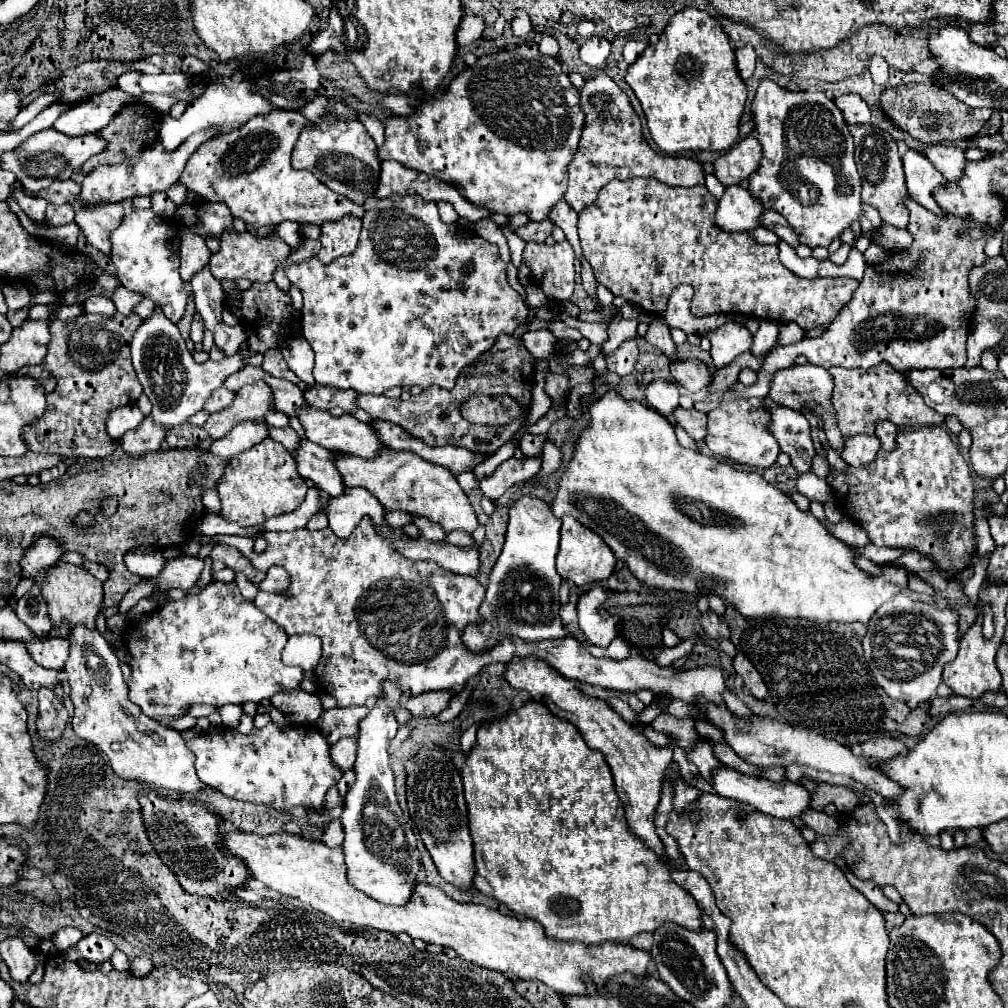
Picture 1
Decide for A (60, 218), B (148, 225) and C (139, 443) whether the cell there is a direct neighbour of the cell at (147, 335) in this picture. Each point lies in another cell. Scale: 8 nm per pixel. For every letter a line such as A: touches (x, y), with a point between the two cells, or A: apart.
A: apart
B: touches (165, 314)
C: touches (157, 423)

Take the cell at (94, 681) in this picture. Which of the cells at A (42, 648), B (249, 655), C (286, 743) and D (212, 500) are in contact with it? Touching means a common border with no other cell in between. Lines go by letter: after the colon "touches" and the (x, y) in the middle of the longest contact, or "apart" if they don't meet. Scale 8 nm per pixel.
A: touches (68, 653)
B: touches (141, 709)
C: touches (193, 764)
D: apart

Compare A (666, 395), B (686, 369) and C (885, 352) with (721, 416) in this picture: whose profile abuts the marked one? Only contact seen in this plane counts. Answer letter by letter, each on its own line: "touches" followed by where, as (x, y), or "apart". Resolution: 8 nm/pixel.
A: apart
B: apart
C: touches (735, 398)

